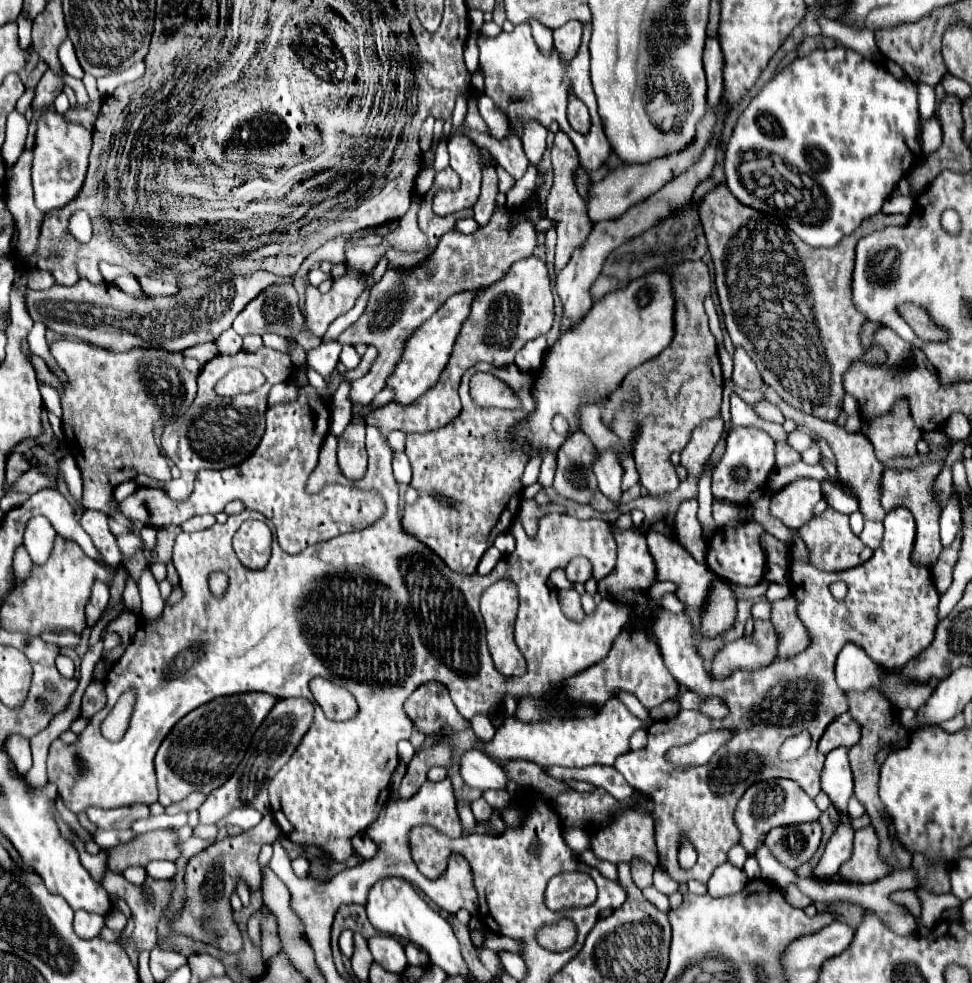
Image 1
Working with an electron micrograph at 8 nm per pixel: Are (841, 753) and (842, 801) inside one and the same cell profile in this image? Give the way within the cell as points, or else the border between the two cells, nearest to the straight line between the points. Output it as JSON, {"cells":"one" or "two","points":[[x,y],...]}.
{"cells":"one","points":[[839,778]]}

